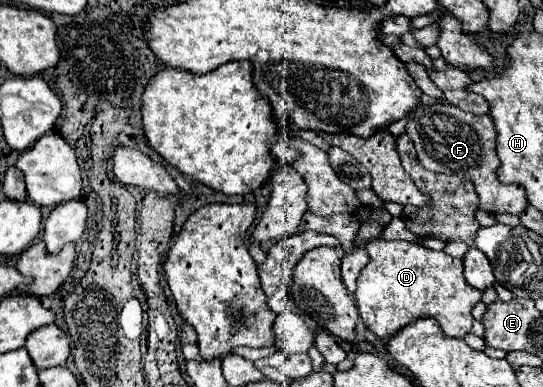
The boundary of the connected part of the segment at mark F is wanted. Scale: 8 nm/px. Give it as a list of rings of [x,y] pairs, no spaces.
[[[449,103],[417,105],[405,125],[405,133],[411,137],[419,163],[435,173],[461,175],[475,183],[479,197],[479,209],[485,213],[511,213],[519,215],[527,207],[527,195],[523,187],[511,183],[503,185],[497,179],[499,157],[495,153],[495,127],[489,115],[473,115]]]

